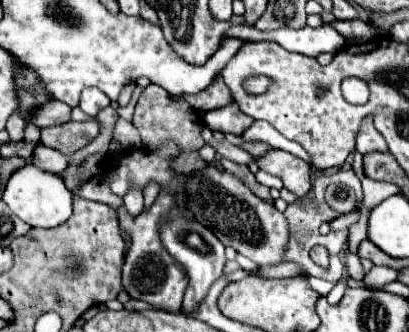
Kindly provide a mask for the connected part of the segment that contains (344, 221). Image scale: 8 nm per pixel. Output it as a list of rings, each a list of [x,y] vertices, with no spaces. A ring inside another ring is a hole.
[[[353,211],[351,215],[343,215],[330,222],[331,231],[340,231],[343,229],[349,229],[353,221],[357,221],[359,217],[359,211]]]

